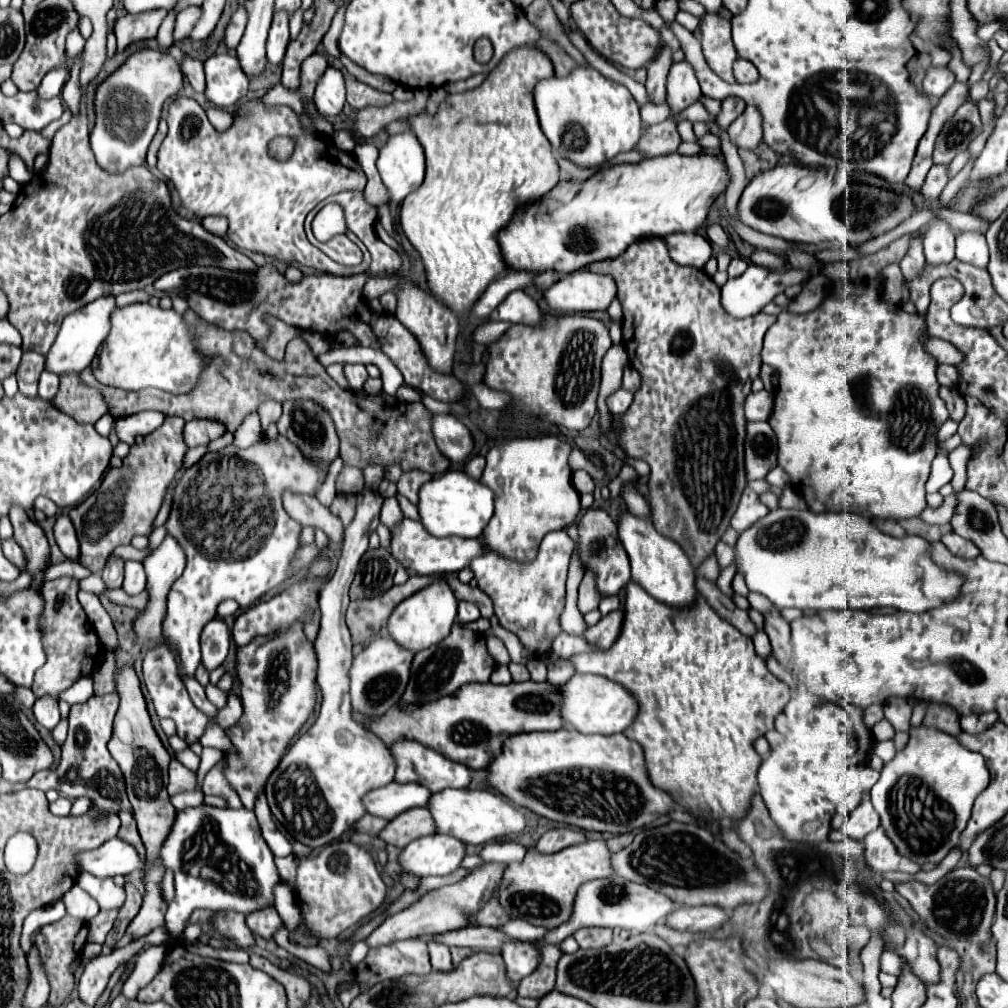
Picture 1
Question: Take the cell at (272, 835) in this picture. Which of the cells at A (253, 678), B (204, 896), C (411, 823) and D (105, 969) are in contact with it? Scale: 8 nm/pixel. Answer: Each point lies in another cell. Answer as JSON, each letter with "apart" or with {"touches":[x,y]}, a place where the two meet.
{"A":{"touches":[256,797]},"B":{"touches":[261,834]},"C":"apart","D":"apart"}

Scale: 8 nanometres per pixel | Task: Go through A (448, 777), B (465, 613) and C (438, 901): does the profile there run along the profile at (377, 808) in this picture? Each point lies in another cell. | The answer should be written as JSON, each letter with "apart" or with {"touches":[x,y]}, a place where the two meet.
{"A":{"touches":[417,782]},"B":"apart","C":"apart"}

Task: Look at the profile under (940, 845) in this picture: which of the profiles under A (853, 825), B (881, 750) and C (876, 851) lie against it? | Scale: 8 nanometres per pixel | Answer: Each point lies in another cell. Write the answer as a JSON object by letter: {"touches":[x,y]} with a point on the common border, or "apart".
{"A":{"touches":[874,808]},"B":{"touches":[891,759]},"C":{"touches":[897,847]}}

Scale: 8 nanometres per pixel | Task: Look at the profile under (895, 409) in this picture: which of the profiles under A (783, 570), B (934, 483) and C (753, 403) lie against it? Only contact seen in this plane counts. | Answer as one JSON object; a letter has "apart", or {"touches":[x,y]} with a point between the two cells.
{"A":{"touches":[841,512]},"B":{"touches":[929,474]},"C":{"touches":[773,406]}}

